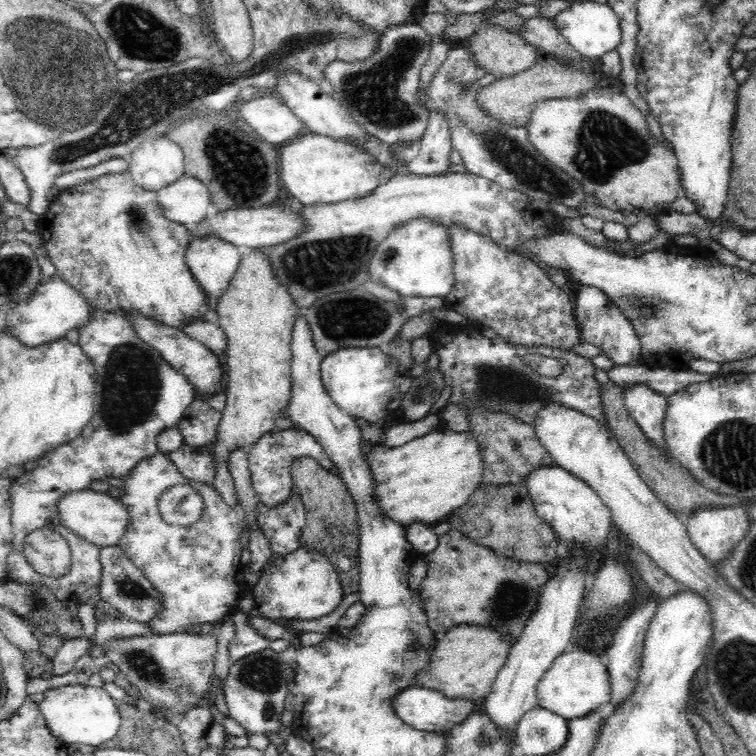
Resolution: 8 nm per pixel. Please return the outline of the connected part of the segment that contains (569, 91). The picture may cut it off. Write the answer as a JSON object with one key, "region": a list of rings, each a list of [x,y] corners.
{"region":[[[538,49],[538,58],[532,68],[510,78],[496,79],[480,89],[479,104],[492,118],[507,122],[512,126],[526,126],[532,110],[538,102],[554,98],[580,98],[600,82],[600,58],[564,58],[564,55],[552,54]]]}

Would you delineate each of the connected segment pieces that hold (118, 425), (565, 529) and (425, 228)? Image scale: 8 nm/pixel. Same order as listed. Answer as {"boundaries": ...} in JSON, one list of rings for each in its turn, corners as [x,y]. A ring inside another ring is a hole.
{"boundaries":[[[[92,307],[90,322],[80,326],[79,346],[95,366],[95,413],[82,434],[50,450],[38,460],[35,469],[12,480],[8,486],[12,501],[13,550],[7,557],[6,578],[24,585],[38,583],[48,587],[56,599],[76,602],[80,601],[81,594],[101,582],[100,550],[60,522],[56,500],[72,490],[90,490],[90,484],[96,480],[128,475],[137,462],[156,454],[159,434],[183,422],[184,411],[196,396],[194,385],[142,340],[121,312]],[[38,528],[49,528],[68,543],[72,557],[70,571],[65,576],[44,576],[27,562],[23,538]]],[[[554,464],[532,470],[524,483],[535,511],[553,528],[560,546],[568,547],[568,551],[572,551],[577,546],[576,542],[587,542],[588,547],[592,547],[592,555],[601,555],[613,520],[610,509],[595,490],[582,478]]],[[[430,218],[413,219],[396,227],[375,248],[369,262],[369,280],[402,296],[445,297],[454,283],[452,245],[448,229]]]]}

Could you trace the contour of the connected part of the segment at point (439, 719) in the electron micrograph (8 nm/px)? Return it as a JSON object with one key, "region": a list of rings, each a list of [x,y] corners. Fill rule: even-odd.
{"region":[[[411,687],[396,696],[392,701],[396,716],[412,728],[424,732],[446,735],[453,726],[464,722],[479,705],[471,699],[448,699],[448,696],[427,687]]]}

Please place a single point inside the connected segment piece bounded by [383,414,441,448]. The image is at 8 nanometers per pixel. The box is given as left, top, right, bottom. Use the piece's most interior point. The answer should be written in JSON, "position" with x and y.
{"position":[399,434]}

